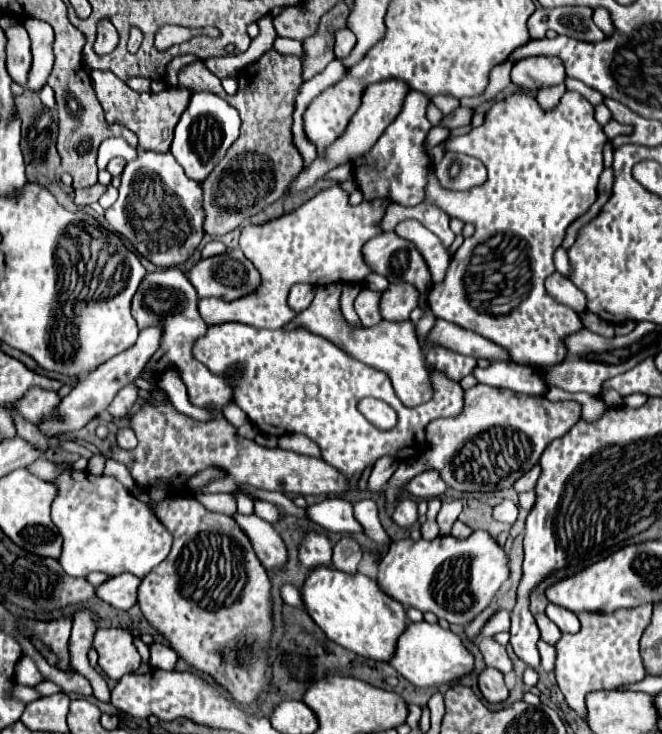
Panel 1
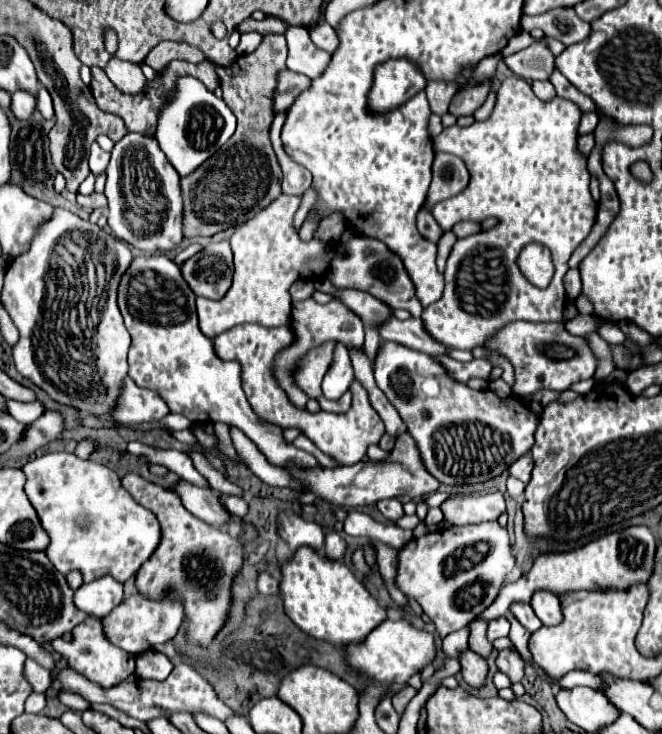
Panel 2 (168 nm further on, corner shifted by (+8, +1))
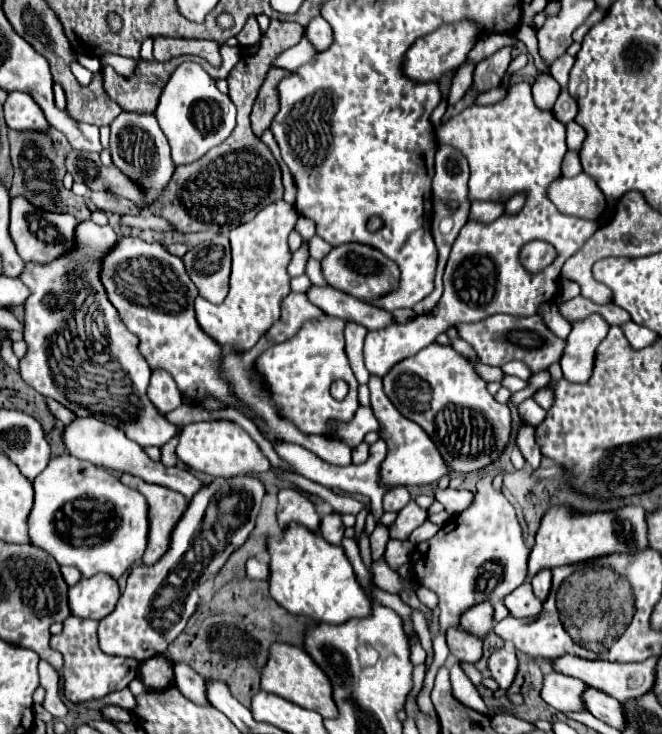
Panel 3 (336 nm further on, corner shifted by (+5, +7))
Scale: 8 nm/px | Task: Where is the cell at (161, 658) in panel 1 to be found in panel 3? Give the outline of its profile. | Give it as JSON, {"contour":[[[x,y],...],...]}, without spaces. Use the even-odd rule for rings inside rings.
{"contour":[[[154,656],[140,664],[140,680],[144,682],[146,690],[166,690],[174,686],[174,672],[172,662],[166,656]]]}

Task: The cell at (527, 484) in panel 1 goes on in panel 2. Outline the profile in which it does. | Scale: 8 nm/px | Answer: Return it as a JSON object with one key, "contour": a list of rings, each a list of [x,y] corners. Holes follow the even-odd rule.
{"contour":[[[525,454],[525,456],[519,458],[517,462],[513,462],[513,466],[509,468],[509,474],[511,474],[513,478],[521,480],[523,484],[527,484],[529,478],[531,478],[531,470],[533,470],[533,460],[531,460],[529,454]]]}

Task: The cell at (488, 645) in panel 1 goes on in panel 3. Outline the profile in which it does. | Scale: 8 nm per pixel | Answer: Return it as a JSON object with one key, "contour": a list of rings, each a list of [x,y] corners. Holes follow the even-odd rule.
{"contour":[[[486,600],[482,604],[476,604],[472,608],[468,608],[466,612],[462,612],[460,616],[460,626],[468,632],[472,632],[474,636],[486,636],[492,630],[492,614],[494,608],[492,604]]]}

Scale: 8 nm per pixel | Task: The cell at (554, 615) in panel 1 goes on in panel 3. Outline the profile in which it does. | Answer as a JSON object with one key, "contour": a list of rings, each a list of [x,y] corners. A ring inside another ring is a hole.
{"contour":[[[548,568],[540,570],[536,576],[532,576],[530,584],[534,588],[534,594],[544,602],[548,598],[548,592],[550,592],[550,582],[552,582],[552,574]]]}

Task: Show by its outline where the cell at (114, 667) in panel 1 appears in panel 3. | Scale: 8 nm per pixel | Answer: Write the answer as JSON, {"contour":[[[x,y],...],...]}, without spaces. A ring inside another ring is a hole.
{"contour":[[[70,616],[64,620],[64,630],[50,638],[50,646],[64,656],[64,696],[74,704],[104,698],[110,692],[126,688],[138,676],[140,664],[136,660],[108,656],[100,650],[96,628],[98,620],[80,620]]]}

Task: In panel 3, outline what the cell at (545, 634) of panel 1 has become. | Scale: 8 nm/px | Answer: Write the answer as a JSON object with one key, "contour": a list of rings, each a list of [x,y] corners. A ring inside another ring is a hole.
{"contour":[[[524,582],[510,596],[504,596],[502,602],[516,618],[534,618],[542,610],[542,602],[534,596],[530,582]]]}

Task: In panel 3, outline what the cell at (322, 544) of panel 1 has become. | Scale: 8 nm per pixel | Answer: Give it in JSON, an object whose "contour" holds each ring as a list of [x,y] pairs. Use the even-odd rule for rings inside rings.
{"contour":[[[282,488],[278,492],[278,524],[286,528],[290,522],[300,522],[308,530],[320,526],[320,516],[314,510],[312,500],[298,488]]]}

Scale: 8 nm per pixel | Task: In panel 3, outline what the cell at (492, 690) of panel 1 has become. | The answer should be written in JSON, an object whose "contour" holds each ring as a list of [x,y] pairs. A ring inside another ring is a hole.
{"contour":[[[452,626],[446,630],[446,642],[456,660],[474,664],[482,658],[482,640],[460,626]]]}

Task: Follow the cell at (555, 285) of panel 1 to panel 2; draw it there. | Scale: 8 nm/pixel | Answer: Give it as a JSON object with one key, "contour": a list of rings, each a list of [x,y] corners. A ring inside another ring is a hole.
{"contour":[[[541,244],[525,246],[525,250],[521,250],[517,258],[517,264],[521,266],[525,278],[537,288],[545,288],[551,282],[553,264],[549,258],[549,250],[545,250],[545,246]]]}

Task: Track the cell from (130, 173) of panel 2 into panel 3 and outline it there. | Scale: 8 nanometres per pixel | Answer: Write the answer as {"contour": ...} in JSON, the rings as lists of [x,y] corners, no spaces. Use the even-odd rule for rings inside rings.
{"contour":[[[120,112],[120,116],[116,116],[116,120],[110,124],[110,152],[114,166],[118,166],[126,176],[146,188],[148,202],[154,202],[160,196],[164,184],[168,184],[176,168],[168,152],[168,140],[162,134],[154,114]]]}

